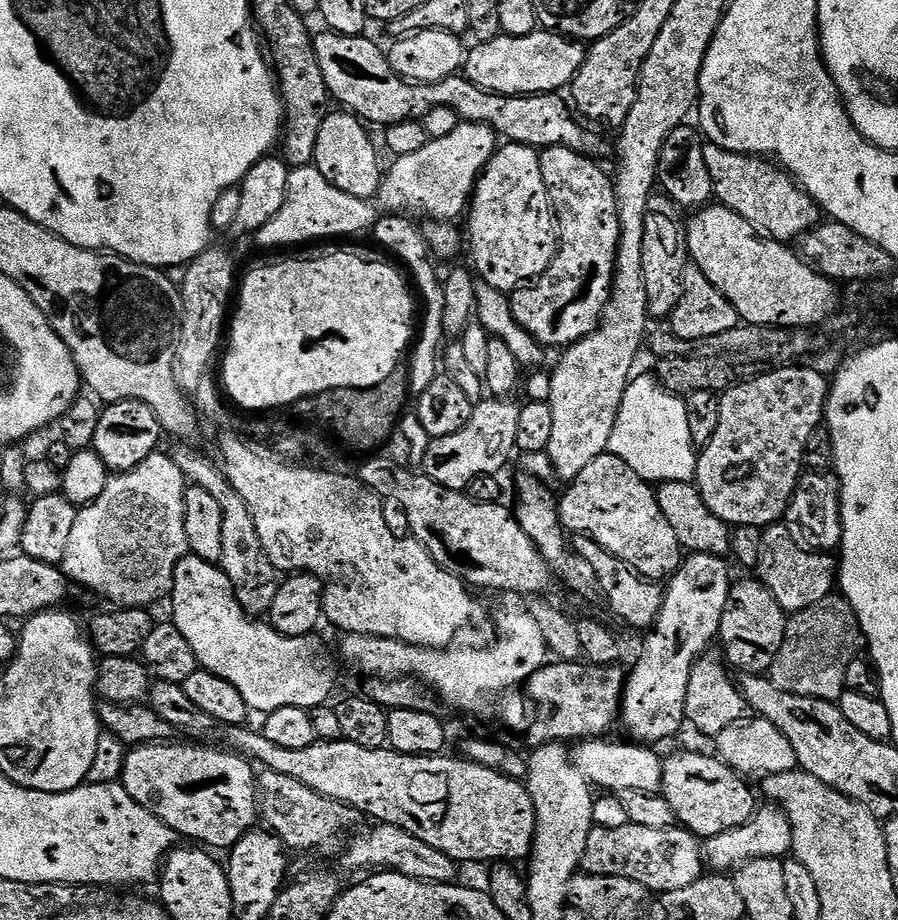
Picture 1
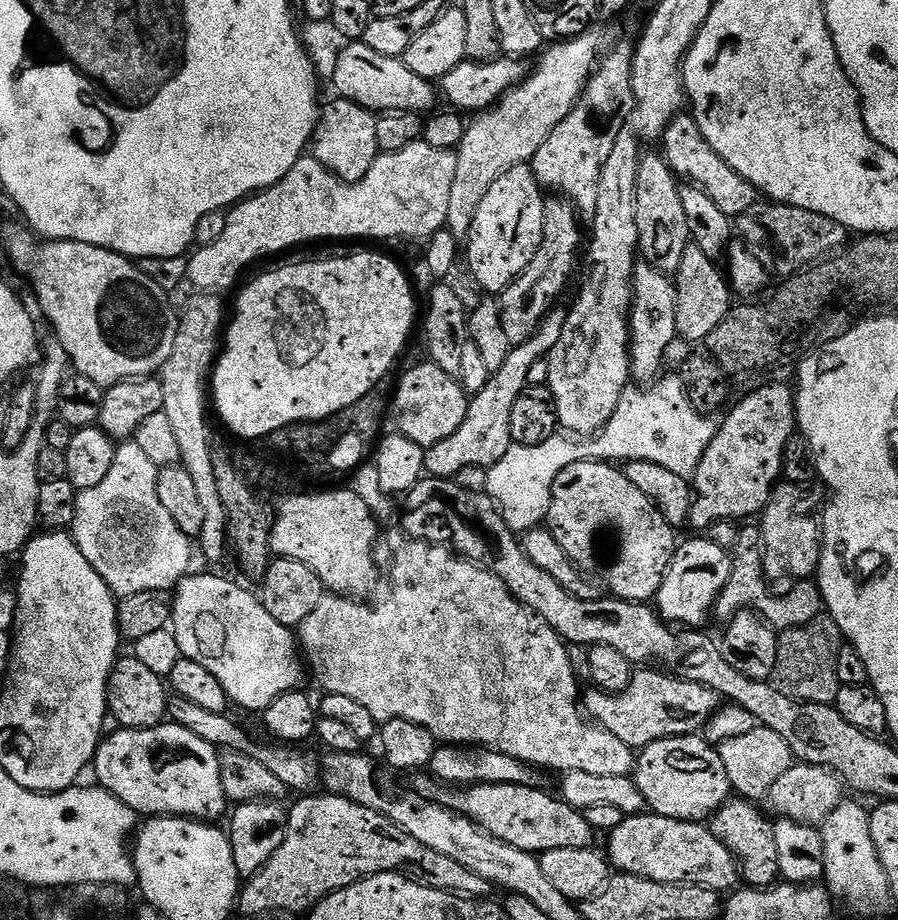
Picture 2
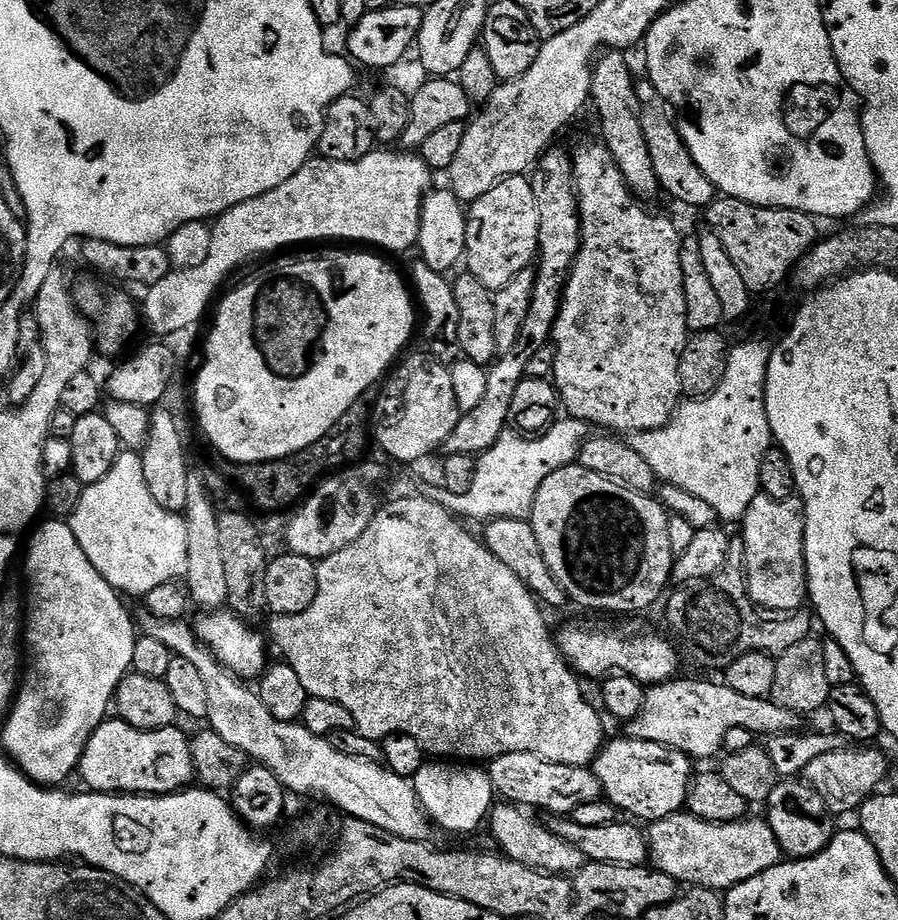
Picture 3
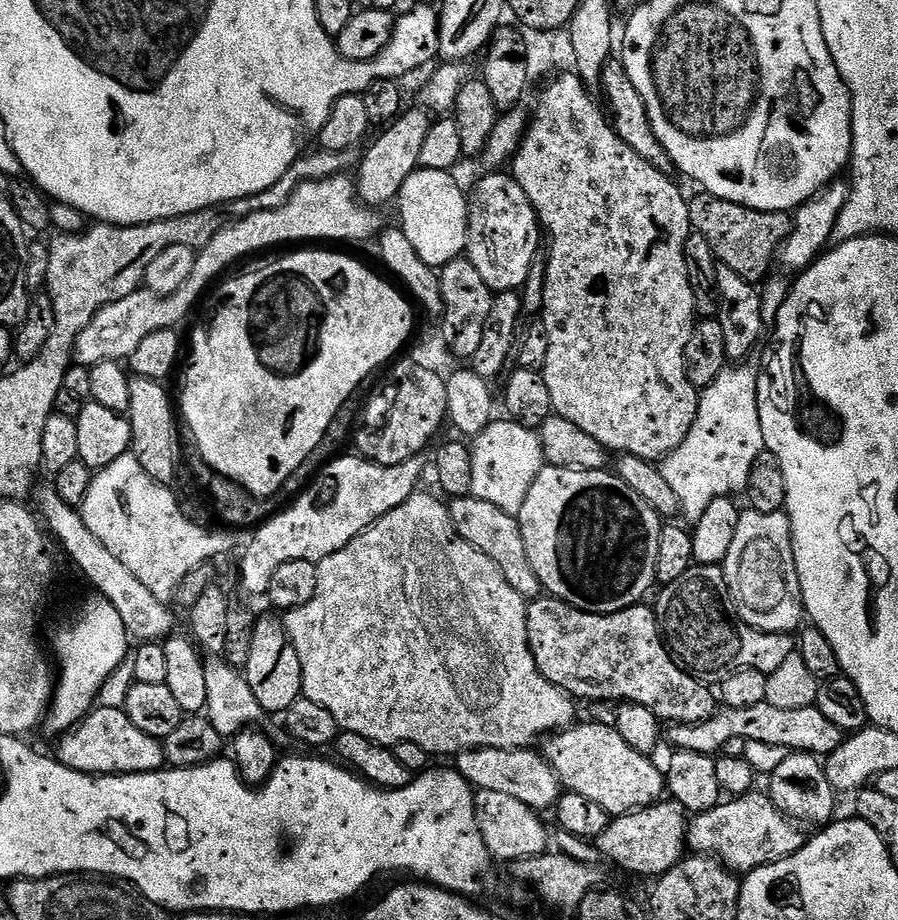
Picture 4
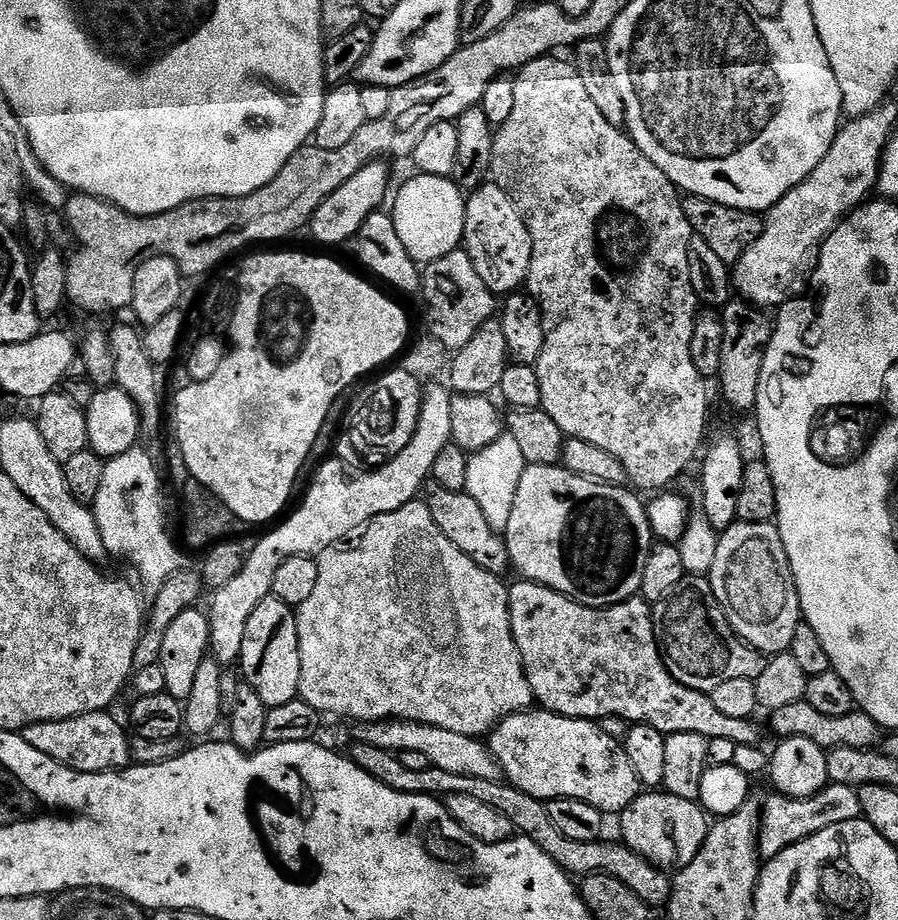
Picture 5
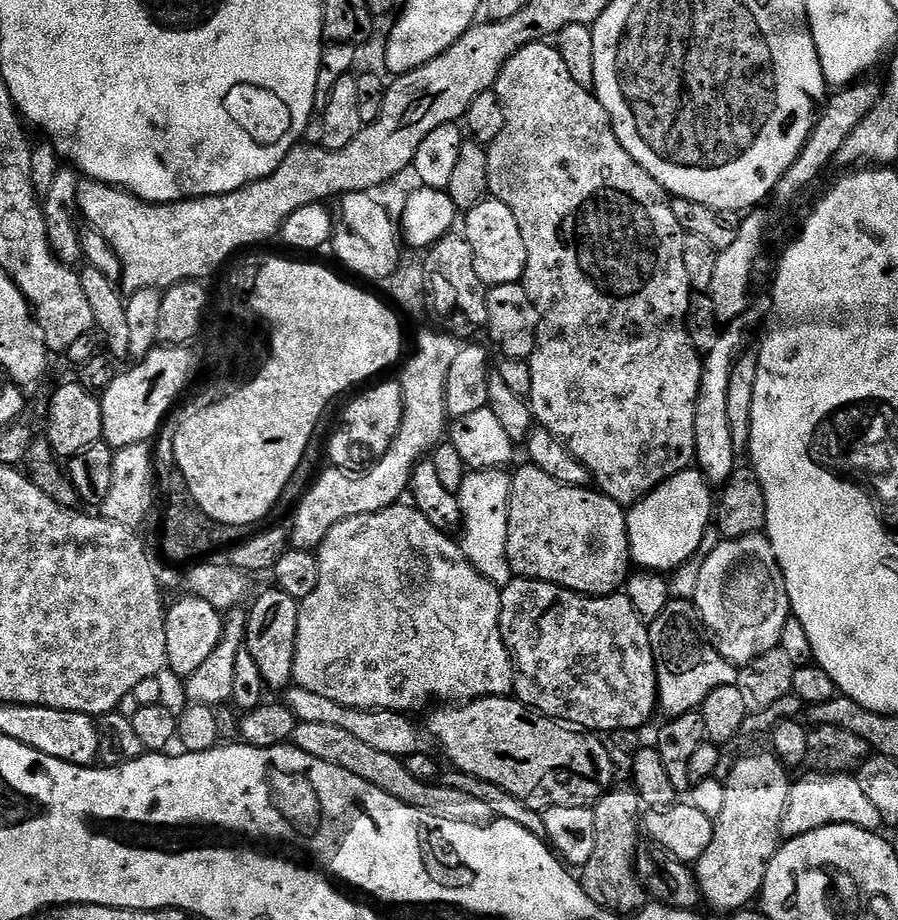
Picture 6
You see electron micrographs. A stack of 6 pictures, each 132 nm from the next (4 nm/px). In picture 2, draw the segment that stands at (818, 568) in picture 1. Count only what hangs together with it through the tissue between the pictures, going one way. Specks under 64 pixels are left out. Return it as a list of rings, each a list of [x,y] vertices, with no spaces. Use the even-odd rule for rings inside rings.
[[[759,527],[740,528],[738,542],[733,546],[730,553],[732,557],[732,569],[729,581],[717,597],[714,607],[714,616],[721,622],[727,622],[741,610],[755,610],[763,616],[773,628],[783,630],[785,628],[797,628],[814,622],[825,611],[824,599],[820,593],[819,583],[815,579],[795,581],[785,596],[768,596],[769,581],[764,575],[762,563],[762,541]]]

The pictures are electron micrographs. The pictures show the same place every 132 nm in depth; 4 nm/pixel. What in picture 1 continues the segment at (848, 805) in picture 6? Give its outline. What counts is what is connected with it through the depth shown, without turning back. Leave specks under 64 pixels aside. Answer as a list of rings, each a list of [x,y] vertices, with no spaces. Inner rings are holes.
[[[623,824],[617,828],[593,827],[590,838],[586,838],[586,850],[582,861],[583,871],[614,878],[630,878],[647,888],[649,893],[663,894],[670,890],[682,890],[682,886],[690,886],[690,882],[699,880],[706,872],[706,861],[701,841],[693,832],[683,826],[673,826],[666,830],[654,830],[650,826]]]

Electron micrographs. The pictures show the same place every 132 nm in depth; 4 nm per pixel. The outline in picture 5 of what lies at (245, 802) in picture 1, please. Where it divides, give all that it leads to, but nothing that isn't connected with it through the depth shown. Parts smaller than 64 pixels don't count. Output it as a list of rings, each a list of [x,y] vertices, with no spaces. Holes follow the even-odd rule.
[[[105,710],[54,722],[34,722],[22,730],[22,735],[26,742],[30,742],[30,746],[34,746],[34,750],[39,750],[41,754],[46,754],[46,758],[54,758],[54,762],[76,772],[118,772],[133,763],[132,741],[126,728],[124,733],[123,726],[111,716],[112,714],[111,711]]]

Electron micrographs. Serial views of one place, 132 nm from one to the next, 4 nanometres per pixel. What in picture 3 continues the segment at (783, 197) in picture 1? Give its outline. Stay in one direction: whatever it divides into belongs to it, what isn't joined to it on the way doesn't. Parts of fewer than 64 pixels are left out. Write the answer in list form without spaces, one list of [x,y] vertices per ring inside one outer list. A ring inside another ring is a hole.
[[[647,78],[637,79],[636,97],[640,103],[642,134],[646,134],[646,146],[650,150],[650,159],[654,161],[654,174],[658,174],[661,189],[688,208],[706,209],[717,198],[718,190],[710,178],[698,170],[698,162],[694,162],[680,131],[676,129],[676,113],[672,110],[672,103],[662,98],[662,94],[658,94],[658,90]]]

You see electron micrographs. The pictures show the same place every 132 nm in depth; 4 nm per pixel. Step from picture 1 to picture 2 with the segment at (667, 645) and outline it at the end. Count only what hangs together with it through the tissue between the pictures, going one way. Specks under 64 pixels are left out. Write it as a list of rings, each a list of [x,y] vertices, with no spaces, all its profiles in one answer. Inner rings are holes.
[[[707,538],[688,540],[685,544],[683,541],[676,549],[676,556],[663,576],[662,586],[654,601],[665,623],[688,628],[703,627],[715,607],[717,597],[729,581],[731,569],[732,557],[729,552],[722,550],[722,546],[714,546],[714,542]]]

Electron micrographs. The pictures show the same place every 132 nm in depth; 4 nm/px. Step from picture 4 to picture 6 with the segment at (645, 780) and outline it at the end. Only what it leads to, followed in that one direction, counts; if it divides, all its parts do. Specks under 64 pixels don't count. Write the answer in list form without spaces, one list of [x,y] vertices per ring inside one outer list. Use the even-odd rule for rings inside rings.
[[[484,696],[480,700],[452,702],[437,708],[440,709],[426,723],[426,732],[435,743],[436,740],[440,743],[445,756],[443,759],[448,759],[452,763],[449,765],[457,772],[465,772],[474,778],[486,778],[486,782],[502,786],[506,794],[514,794],[514,798],[526,802],[526,806],[537,810],[554,806],[586,808],[595,805],[613,787],[612,775],[616,772],[612,765],[614,756],[599,735],[551,720],[508,696]]]

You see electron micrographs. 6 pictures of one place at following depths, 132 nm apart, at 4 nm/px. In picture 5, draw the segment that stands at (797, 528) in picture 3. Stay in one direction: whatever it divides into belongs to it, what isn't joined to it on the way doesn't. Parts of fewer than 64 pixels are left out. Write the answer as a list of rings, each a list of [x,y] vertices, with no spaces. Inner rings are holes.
[[[737,522],[731,524],[725,532],[719,533],[718,554],[714,554],[714,566],[708,572],[708,581],[712,584],[714,598],[722,606],[730,626],[744,643],[765,654],[787,652],[790,642],[794,642],[794,630],[802,622],[798,586],[786,558],[786,546],[782,546],[782,534],[775,523],[755,524]]]

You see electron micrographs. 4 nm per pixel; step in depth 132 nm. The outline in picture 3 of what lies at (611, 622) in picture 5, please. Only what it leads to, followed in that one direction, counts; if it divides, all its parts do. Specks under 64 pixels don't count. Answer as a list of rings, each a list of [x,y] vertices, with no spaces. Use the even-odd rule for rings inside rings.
[[[568,624],[560,633],[555,633],[554,639],[560,655],[577,677],[603,678],[616,673],[651,686],[664,684],[679,673],[676,671],[680,668],[680,656],[672,649],[673,641],[663,640],[652,632],[636,632],[631,636],[616,628],[579,628],[576,624]]]

